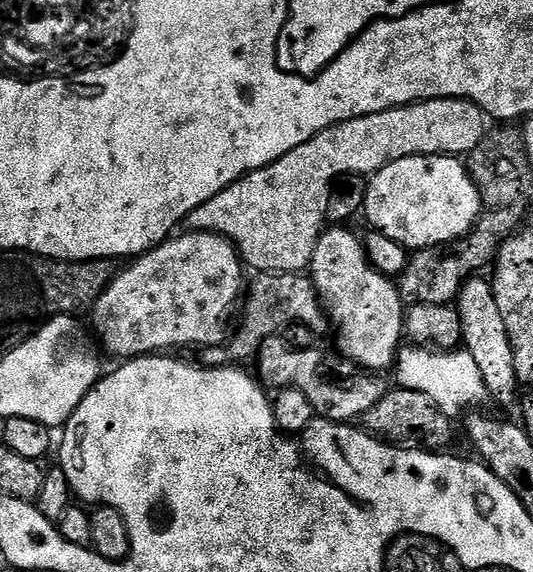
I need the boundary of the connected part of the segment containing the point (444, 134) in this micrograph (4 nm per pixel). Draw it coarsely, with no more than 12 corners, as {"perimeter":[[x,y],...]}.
{"perimeter":[[462,97],[326,127],[186,218],[249,270],[303,274],[336,178],[460,157]]}

